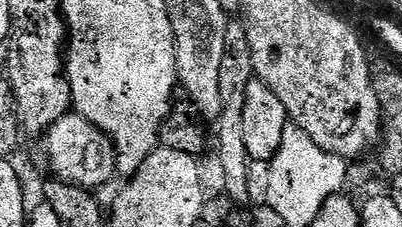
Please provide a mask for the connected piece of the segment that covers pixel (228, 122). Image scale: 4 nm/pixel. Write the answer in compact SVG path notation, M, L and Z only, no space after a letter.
M241 21L230 22L227 29L227 41L223 53L223 69L219 73L219 90L222 95L223 110L215 121L217 127L217 145L219 147L219 165L223 173L224 194L233 202L242 201L249 195L249 163L251 156L244 144L244 102L247 99L247 85L255 77L251 61L251 45L247 41L245 24Z

